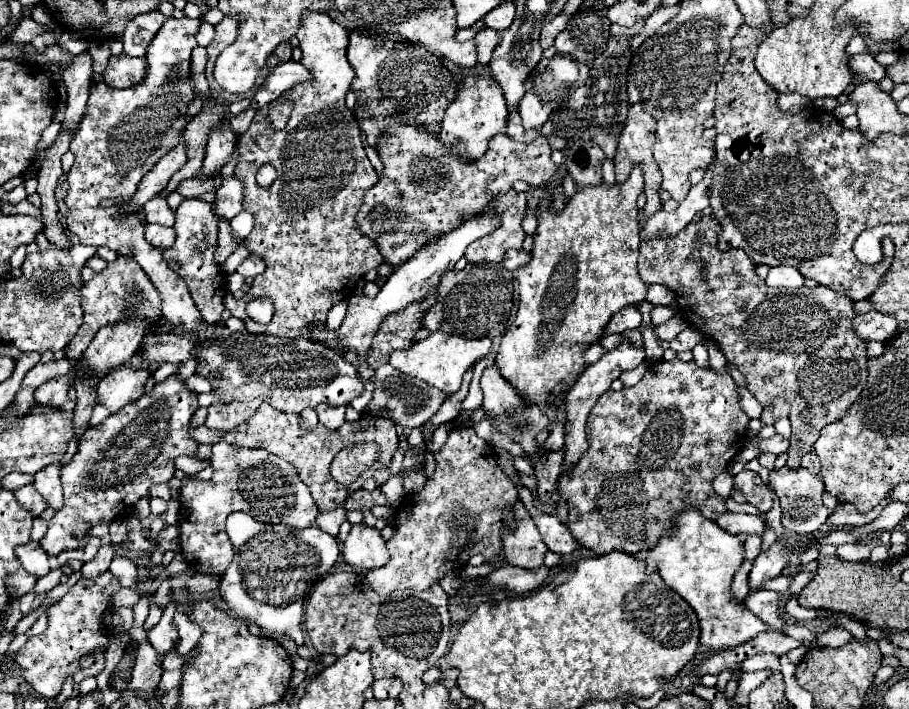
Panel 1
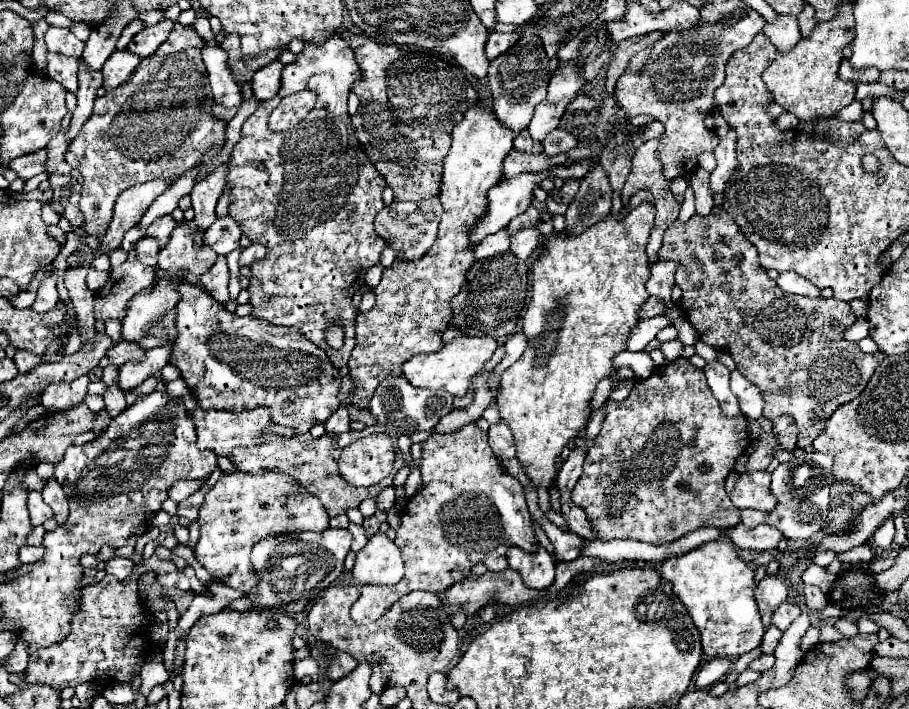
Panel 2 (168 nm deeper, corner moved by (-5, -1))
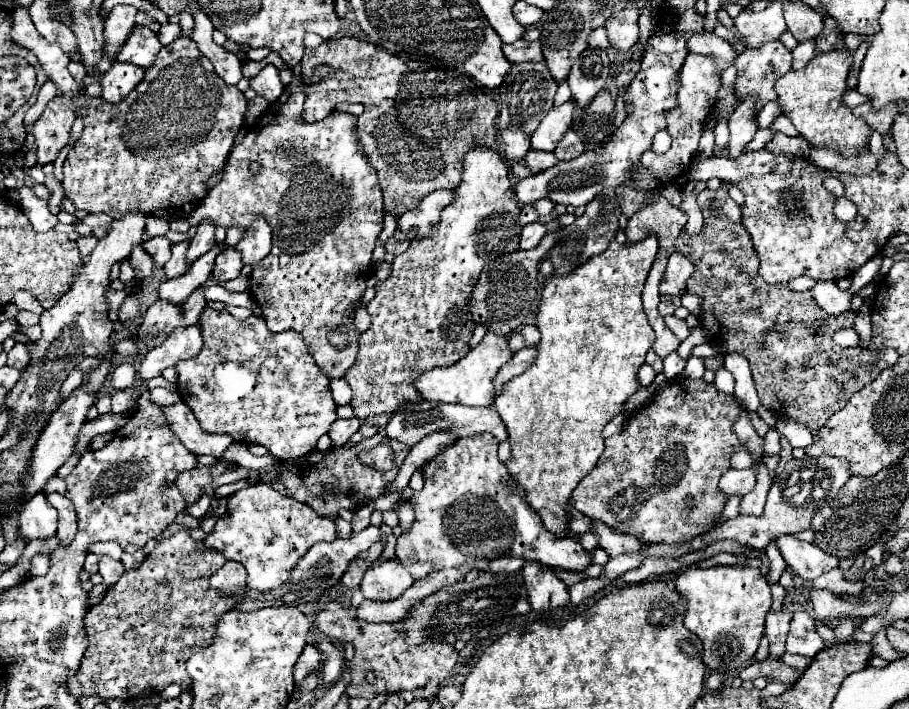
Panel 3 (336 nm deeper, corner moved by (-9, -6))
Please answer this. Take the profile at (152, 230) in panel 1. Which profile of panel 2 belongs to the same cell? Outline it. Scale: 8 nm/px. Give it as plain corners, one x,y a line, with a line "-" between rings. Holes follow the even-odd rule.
142,238
140,242
136,242
136,254
140,262
144,262
146,266
158,264
158,252
160,252
160,244
154,238

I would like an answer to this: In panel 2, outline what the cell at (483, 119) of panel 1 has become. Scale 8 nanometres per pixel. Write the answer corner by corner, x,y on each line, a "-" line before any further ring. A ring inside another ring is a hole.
476,104
466,110
464,118
454,126
452,130
452,146
444,162
444,174
442,174
442,186
440,186
440,202
444,206
440,228
438,228
438,240
434,246
426,252
426,256
418,262
400,262
396,260
390,268
384,270
380,284
374,288
376,294
376,306
370,312
364,312
356,318
356,346
350,356
350,376
356,380
356,392
350,398
358,408
366,408
374,390
386,376
400,376
402,368
400,364
412,358
414,354
420,352
438,352
442,346
442,332
450,328
452,320
452,310
450,310
450,300
460,292
460,286
464,282
466,270
474,262
472,246
468,244
468,226
476,222
486,212
486,192
496,186
502,178
502,160
512,150
512,140
514,132
504,128
502,122
492,114
492,110
484,108
482,104

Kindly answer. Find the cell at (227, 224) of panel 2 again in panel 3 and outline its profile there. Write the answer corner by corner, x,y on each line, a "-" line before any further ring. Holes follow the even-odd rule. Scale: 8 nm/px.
226,247
216,259
212,277
216,281
230,281
230,279
236,279
240,275
240,269
242,269
240,253
234,247

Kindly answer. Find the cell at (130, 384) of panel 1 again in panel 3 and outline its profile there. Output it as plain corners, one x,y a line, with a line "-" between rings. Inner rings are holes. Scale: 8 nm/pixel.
200,323
188,325
188,327
178,327
178,331
172,331
168,339
156,347
150,349
138,369
140,379
152,379
158,377
166,367
176,365
182,359
192,359
200,349
202,349
204,337
200,331

